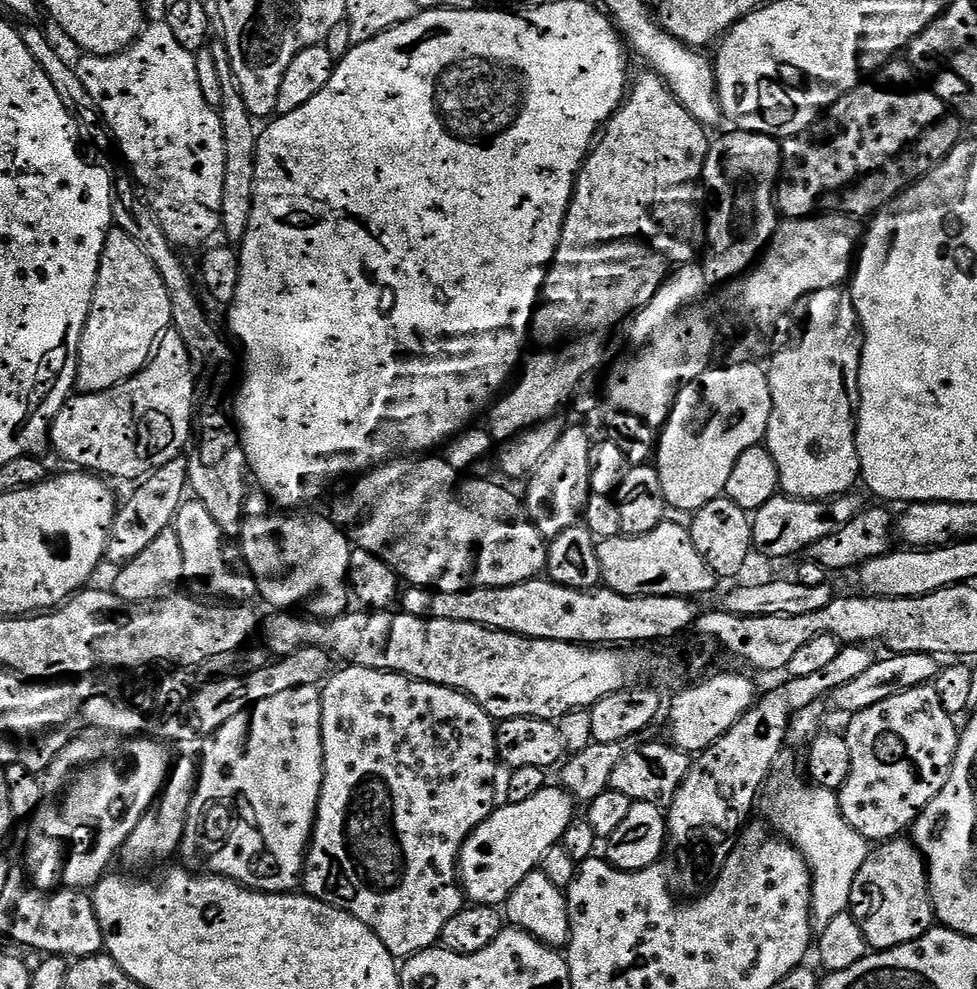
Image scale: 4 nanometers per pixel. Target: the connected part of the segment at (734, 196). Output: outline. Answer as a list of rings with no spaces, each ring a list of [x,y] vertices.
[[[728,130],[725,136],[720,136],[708,145],[703,187],[708,187],[708,225],[703,225],[704,248],[702,244],[702,267],[709,281],[735,281],[744,275],[759,261],[763,251],[772,240],[772,235],[778,227],[778,213],[776,211],[776,186],[780,179],[780,157],[782,144],[775,136],[758,134],[757,132],[741,132]]]

